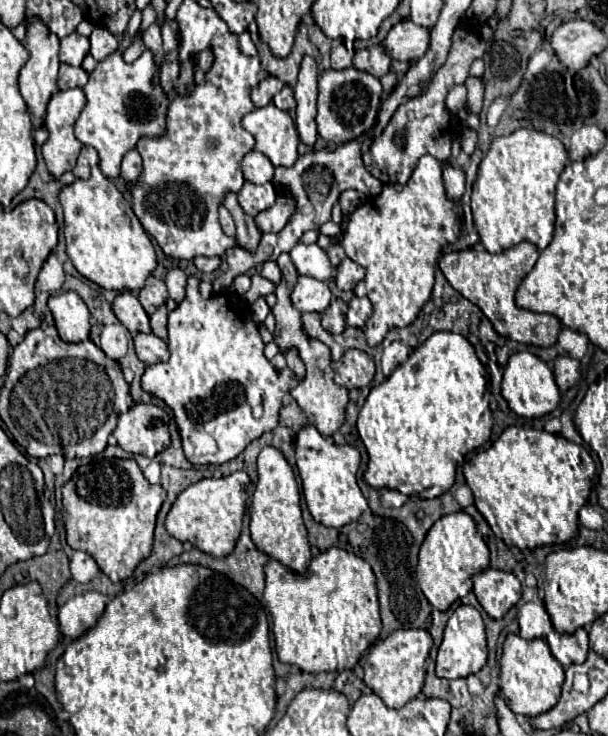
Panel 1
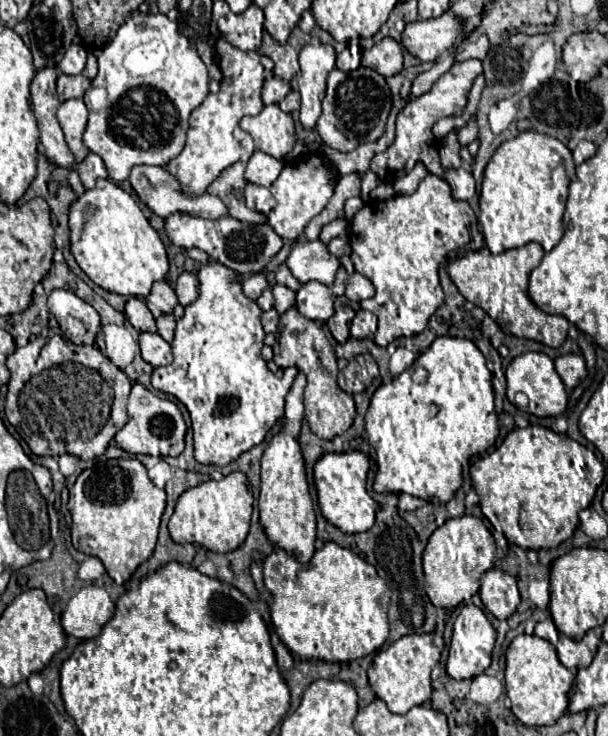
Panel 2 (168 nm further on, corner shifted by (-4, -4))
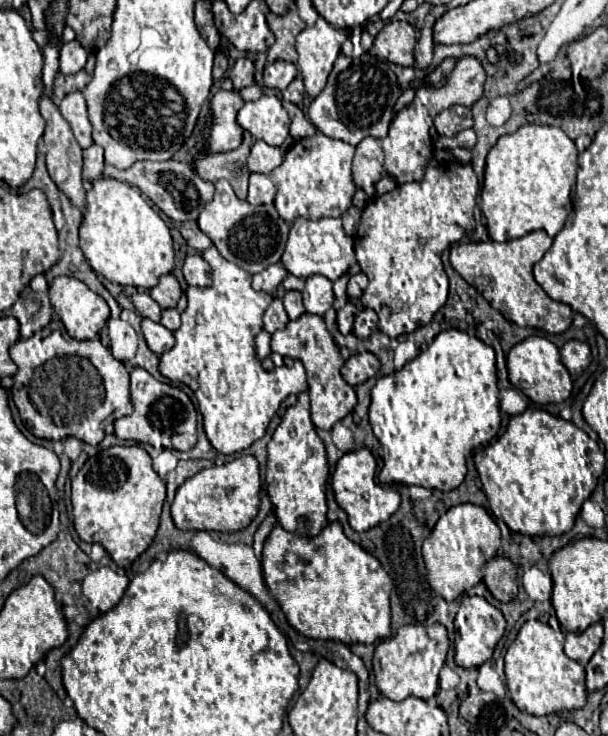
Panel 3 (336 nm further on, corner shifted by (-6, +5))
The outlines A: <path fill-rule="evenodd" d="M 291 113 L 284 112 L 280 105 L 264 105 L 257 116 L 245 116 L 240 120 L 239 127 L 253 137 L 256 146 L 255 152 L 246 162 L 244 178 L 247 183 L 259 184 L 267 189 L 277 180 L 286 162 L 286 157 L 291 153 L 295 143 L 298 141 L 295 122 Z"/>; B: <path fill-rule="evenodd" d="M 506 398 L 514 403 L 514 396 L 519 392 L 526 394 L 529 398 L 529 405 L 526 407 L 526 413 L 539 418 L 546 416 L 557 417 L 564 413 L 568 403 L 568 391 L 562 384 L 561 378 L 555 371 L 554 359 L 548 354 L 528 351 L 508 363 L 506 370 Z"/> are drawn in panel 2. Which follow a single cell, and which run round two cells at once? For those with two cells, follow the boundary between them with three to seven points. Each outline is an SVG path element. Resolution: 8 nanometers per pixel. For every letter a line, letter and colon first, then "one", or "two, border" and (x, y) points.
A: two, border (256, 149), (260, 149), (284, 162)
B: one

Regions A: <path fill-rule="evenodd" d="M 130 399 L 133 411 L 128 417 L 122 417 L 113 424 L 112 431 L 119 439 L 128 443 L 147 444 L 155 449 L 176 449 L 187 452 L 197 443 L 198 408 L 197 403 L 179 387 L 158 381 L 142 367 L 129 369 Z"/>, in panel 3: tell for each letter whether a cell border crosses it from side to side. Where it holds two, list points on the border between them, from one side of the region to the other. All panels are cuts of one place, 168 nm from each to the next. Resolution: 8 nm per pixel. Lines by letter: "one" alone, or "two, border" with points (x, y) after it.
A: one

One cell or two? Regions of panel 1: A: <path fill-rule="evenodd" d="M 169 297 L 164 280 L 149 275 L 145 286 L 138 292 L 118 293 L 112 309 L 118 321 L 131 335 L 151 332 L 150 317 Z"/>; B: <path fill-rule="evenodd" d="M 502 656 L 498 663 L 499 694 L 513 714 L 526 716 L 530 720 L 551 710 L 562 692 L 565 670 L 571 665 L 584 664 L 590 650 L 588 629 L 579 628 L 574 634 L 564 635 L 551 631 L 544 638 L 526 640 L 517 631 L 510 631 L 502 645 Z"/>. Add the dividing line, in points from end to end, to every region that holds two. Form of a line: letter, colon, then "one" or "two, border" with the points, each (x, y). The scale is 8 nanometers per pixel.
A: two, border (137, 292), (137, 299), (141, 307), (150, 316)
B: two, border (546, 639), (552, 655), (565, 669)

